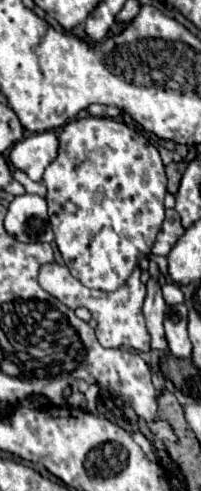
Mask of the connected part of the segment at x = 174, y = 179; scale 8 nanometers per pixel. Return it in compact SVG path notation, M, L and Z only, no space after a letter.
M170 163L166 165L166 175L168 175L168 193L176 193L180 187L180 179L182 179L182 171L184 165L182 163Z

